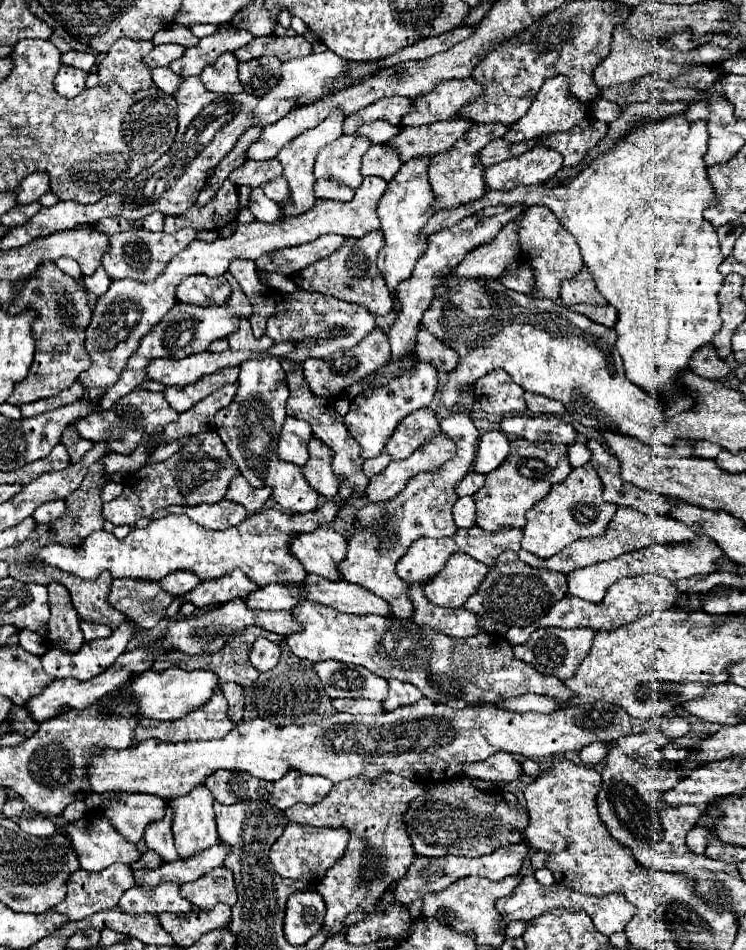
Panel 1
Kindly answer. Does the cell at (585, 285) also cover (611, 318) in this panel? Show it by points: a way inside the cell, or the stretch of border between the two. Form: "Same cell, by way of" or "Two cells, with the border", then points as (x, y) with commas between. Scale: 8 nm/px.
Two cells, with the border (573, 310), (574, 307), (577, 307), (578, 305), (593, 305), (600, 307), (608, 305)

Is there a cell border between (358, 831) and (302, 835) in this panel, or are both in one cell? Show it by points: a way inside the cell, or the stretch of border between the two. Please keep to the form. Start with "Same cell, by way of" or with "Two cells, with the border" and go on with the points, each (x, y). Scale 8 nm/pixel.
Two cells, with the border (288, 822), (317, 828), (346, 828), (349, 831), (349, 841), (347, 842), (345, 853), (326, 873)

